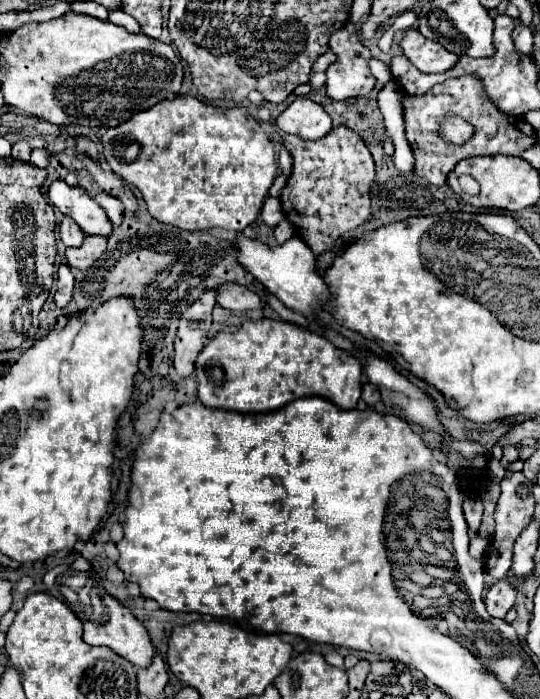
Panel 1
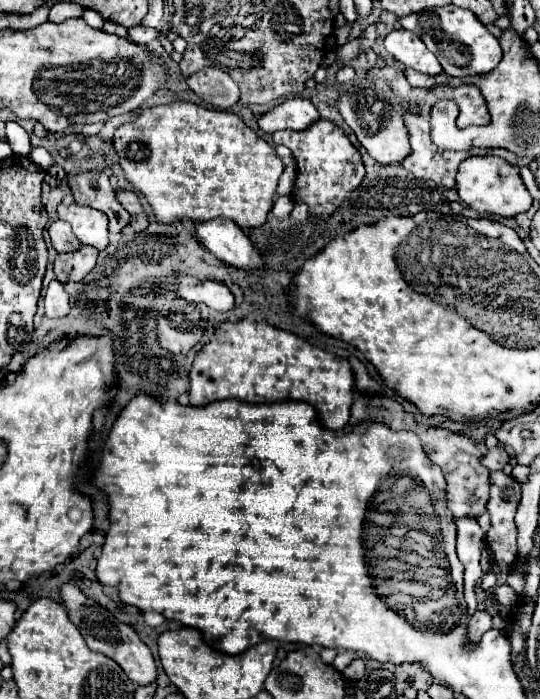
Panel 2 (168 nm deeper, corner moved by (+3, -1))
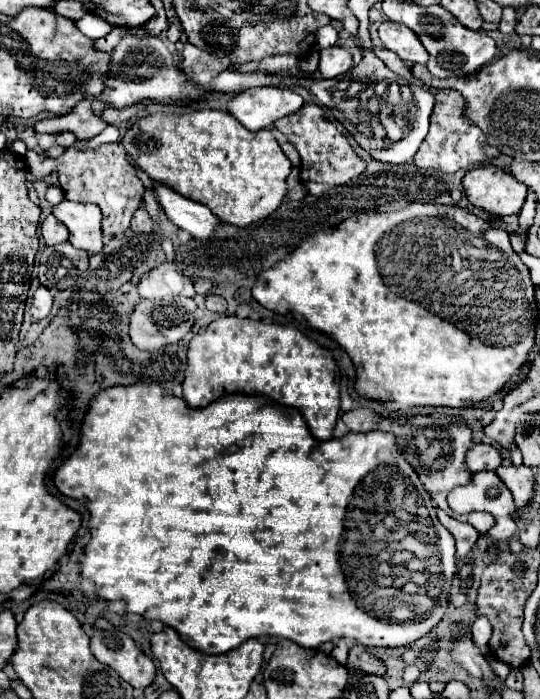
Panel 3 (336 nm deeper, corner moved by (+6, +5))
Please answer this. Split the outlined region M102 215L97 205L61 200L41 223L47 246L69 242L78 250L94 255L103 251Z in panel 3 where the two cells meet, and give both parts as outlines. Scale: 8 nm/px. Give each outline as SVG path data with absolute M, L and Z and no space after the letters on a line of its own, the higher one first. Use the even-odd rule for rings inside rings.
M65 199L53 206L52 213L66 226L73 247L90 255L103 251L102 215L97 205Z
M48 214L47 217L41 223L41 236L45 240L47 246L55 246L62 242L67 242L69 239L69 233L65 225L61 221L57 220L52 214Z

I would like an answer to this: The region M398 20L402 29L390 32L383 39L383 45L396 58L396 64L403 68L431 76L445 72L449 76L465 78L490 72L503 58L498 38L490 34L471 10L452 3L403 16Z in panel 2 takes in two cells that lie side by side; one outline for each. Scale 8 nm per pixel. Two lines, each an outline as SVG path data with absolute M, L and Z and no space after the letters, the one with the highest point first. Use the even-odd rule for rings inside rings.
M452 3L403 16L398 20L402 29L414 32L426 44L442 65L443 72L449 76L465 78L470 75L483 75L496 68L503 58L498 38L490 34L485 24L471 10L459 8Z
M394 30L383 39L384 48L396 58L396 64L431 76L443 72L436 56L414 32Z

